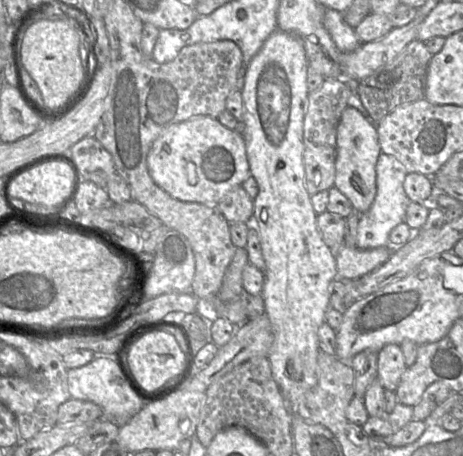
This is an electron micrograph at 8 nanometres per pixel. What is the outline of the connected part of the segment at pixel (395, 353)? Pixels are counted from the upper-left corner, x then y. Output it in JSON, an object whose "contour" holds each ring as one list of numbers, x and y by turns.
{"contour":[[388,344,378,352,378,375,382,387,395,391,406,370,403,351,398,344]]}

